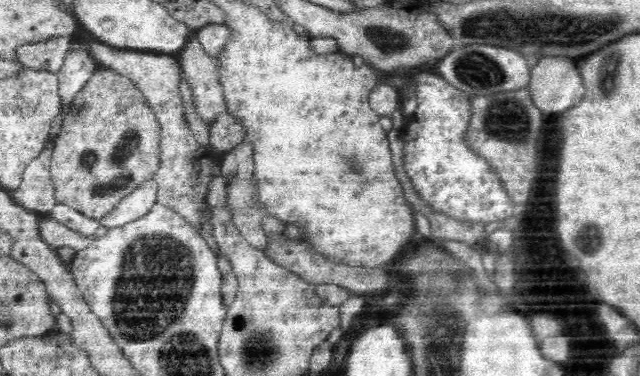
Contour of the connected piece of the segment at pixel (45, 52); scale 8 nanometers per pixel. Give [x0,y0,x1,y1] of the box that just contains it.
[19,38,71,74]

